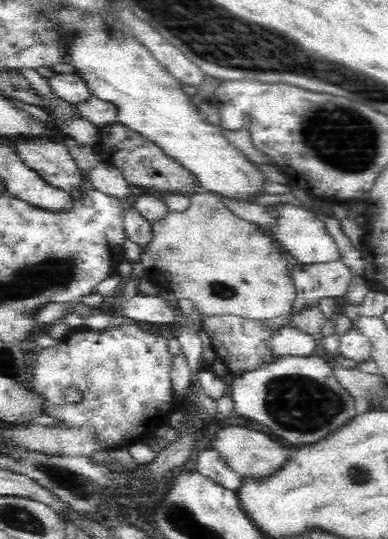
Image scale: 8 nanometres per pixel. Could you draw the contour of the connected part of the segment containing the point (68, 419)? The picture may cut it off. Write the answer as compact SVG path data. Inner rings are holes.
M121 325L112 331L74 332L64 341L50 348L37 351L35 362L32 363L33 390L45 397L45 413L59 419L57 425L93 425L101 431L100 437L116 448L135 442L154 439L154 432L162 425L168 424L172 406L172 390L170 390L170 365L173 364L172 354L168 353L166 339L142 333L133 325ZM68 389L80 391L82 400L70 403L64 398Z

